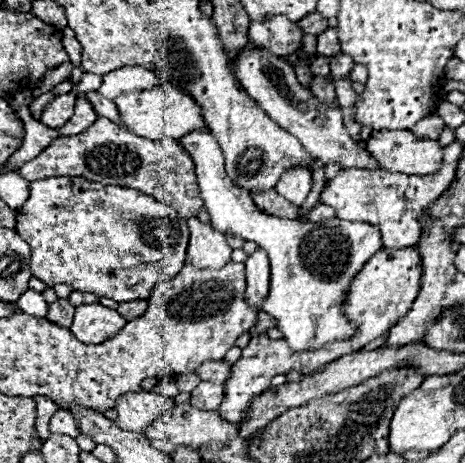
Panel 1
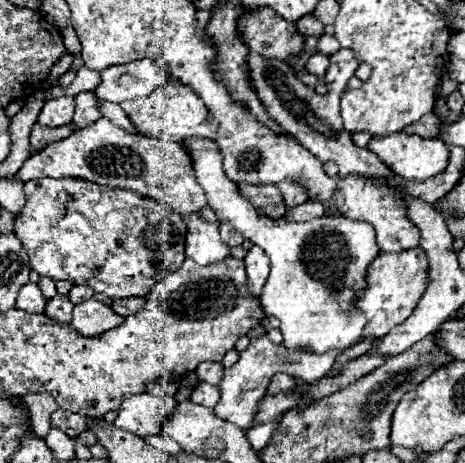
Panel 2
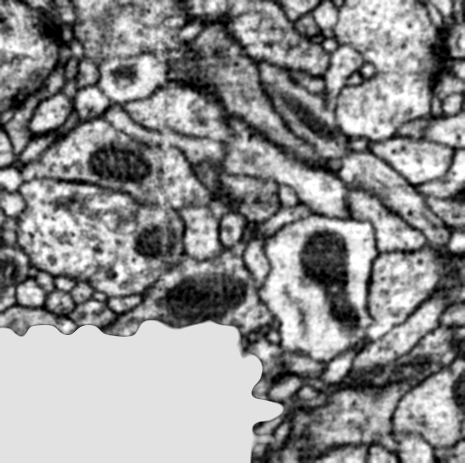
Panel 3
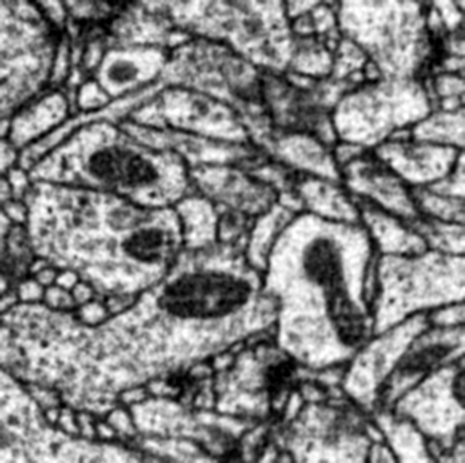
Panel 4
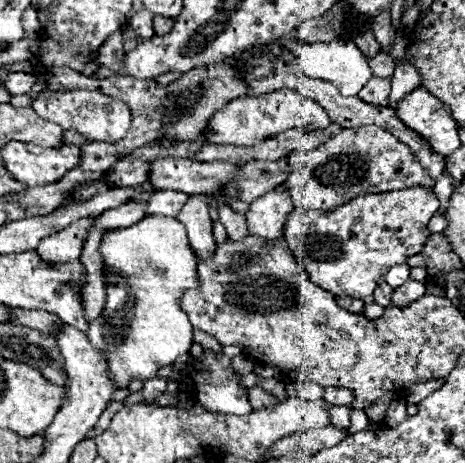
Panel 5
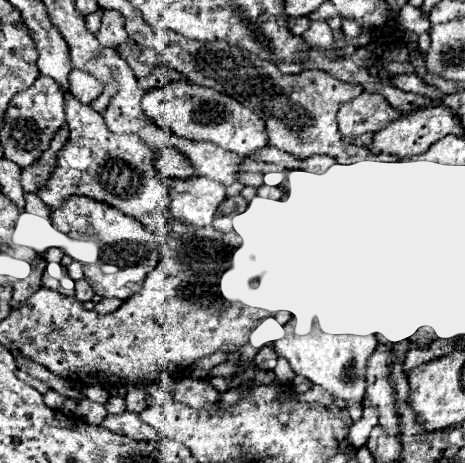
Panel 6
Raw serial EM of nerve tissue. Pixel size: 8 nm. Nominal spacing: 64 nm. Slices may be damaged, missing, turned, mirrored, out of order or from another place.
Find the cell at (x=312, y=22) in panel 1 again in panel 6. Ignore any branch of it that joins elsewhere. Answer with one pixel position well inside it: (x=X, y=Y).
(x=299, y=26)

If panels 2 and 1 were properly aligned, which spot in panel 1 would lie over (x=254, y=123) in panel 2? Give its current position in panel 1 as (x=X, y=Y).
(x=254, y=123)

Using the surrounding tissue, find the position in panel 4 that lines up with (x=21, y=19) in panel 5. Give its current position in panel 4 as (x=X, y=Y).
(x=443, y=19)

